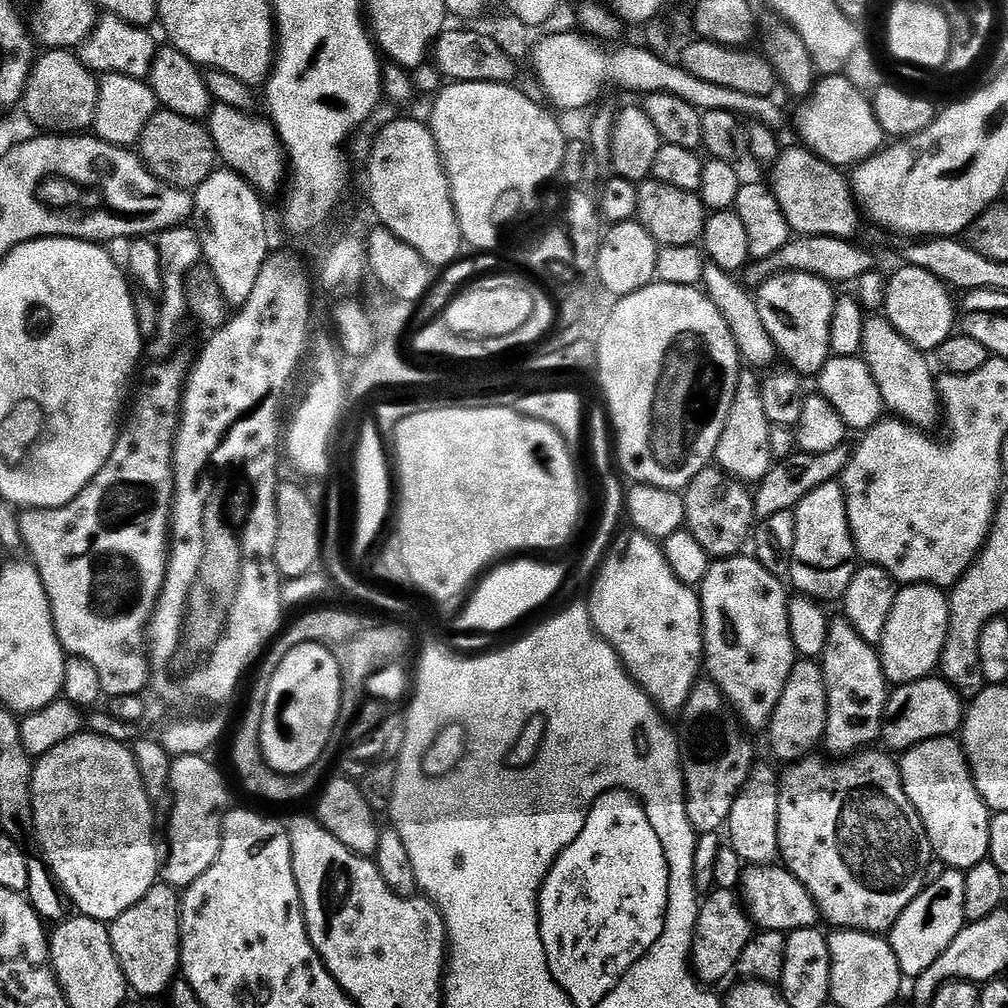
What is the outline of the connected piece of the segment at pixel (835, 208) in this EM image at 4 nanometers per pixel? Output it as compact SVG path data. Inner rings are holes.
M818 157L808 164L810 174L810 196L780 196L775 194L775 200L787 220L788 227L800 236L830 236L840 239L852 237L860 226L862 214L857 204L851 183L847 175L833 164Z

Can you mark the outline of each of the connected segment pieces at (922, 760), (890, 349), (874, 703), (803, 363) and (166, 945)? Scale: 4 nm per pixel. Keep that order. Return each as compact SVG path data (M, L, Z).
M952 738L927 740L907 749L903 756L899 766L904 789L926 826L939 863L941 860L952 870L967 870L985 863L991 853L993 813L976 789L972 765L963 747Z
M883 314L869 315L862 330L862 358L878 382L878 390L884 399L885 409L893 417L909 426L928 426L941 419L942 401L938 391L938 380L929 357L913 346Z
M847 619L833 623L828 632L828 642L822 653L824 685L828 691L828 726L824 732L823 747L836 756L848 756L886 732L884 711L890 708L890 685L884 677L884 667L879 651L867 644Z
M781 271L772 276L760 292L755 293L758 314L762 314L762 326L776 343L777 353L789 360L791 367L801 377L815 377L832 356L830 332L835 318L838 296L833 285L818 276L805 272Z
M160 882L150 889L146 898L126 914L111 921L114 954L128 979L128 987L140 996L160 996L169 991L180 968L180 906L182 896L175 888Z

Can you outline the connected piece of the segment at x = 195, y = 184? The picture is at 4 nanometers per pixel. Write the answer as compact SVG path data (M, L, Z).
M167 110L157 111L152 117L152 121L146 126L144 137L140 139L138 152L149 170L173 188L199 189L218 168L216 143L212 141L207 127Z

